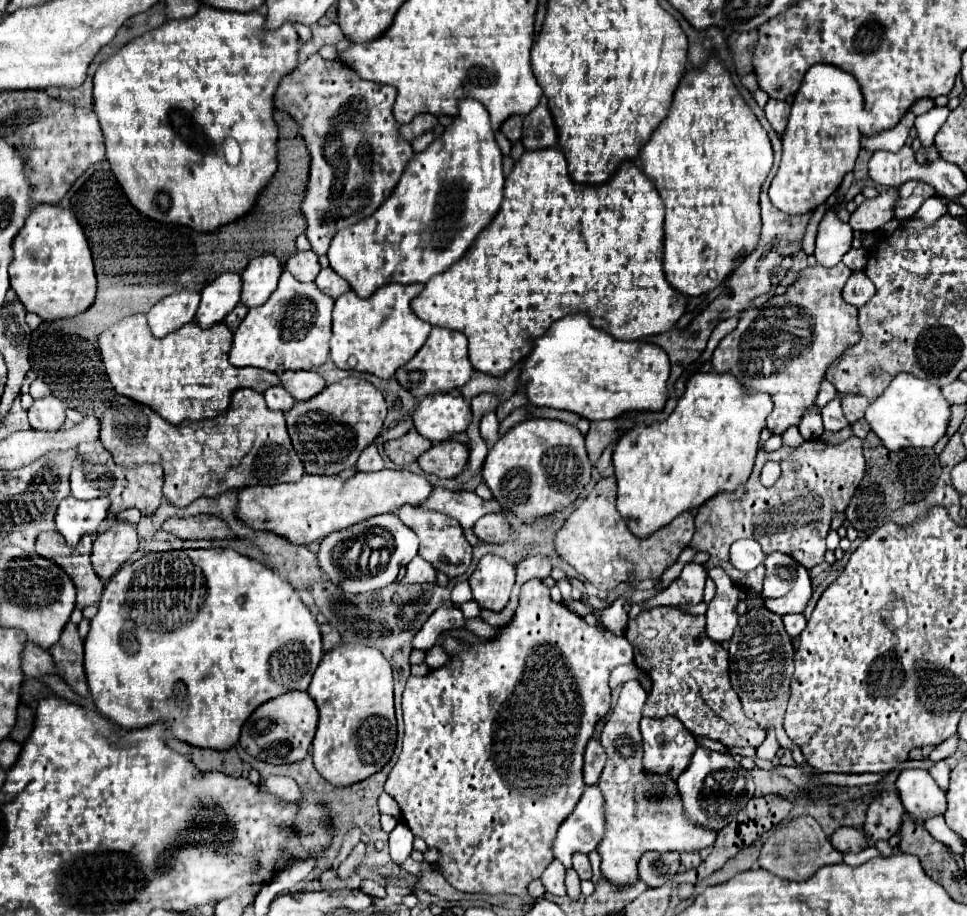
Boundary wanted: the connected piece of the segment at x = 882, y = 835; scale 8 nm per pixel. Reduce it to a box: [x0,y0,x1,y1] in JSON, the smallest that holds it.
[864,792,902,842]

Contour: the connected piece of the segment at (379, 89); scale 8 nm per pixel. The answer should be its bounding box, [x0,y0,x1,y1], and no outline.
[274,54,414,256]

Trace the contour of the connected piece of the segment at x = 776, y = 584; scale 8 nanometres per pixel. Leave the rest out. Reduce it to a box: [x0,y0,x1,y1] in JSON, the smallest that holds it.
[762,552,812,616]

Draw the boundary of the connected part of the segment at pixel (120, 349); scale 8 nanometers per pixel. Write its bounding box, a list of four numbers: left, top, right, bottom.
[98,314,280,424]

